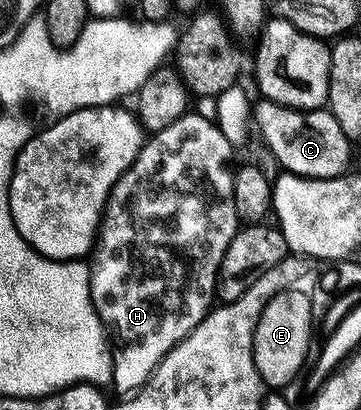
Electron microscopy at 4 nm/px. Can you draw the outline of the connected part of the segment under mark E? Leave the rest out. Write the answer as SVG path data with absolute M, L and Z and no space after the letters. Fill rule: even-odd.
M283 291L271 299L266 309L262 309L262 317L258 317L258 325L254 329L252 352L258 377L262 377L265 388L281 389L305 370L307 350L314 340L313 300L313 296L306 291Z

